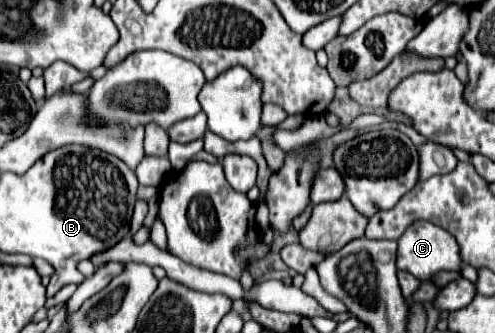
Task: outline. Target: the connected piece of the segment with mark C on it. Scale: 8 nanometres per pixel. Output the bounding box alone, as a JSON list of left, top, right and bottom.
[397,220,463,280]

